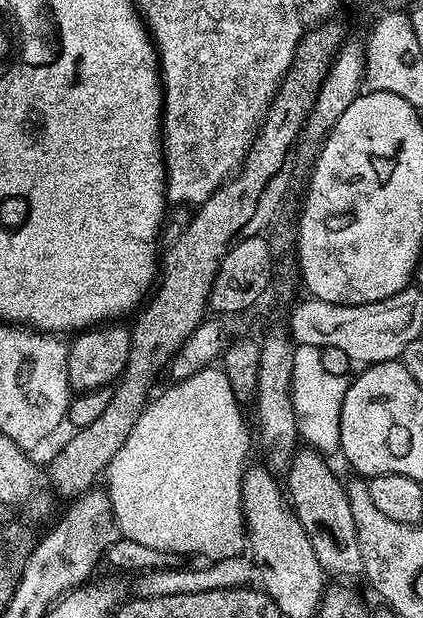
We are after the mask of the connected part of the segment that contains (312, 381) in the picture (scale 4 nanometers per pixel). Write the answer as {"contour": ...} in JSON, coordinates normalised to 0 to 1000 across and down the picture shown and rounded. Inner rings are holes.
{"contour":[[[700,560],[688,612],[688,647],[697,657],[697,673],[707,676],[707,696],[723,722],[766,739],[783,739],[783,735],[801,730],[806,655],[816,649],[825,613],[816,607],[775,604],[759,591],[754,571],[752,561]]]}

